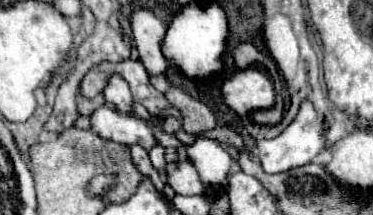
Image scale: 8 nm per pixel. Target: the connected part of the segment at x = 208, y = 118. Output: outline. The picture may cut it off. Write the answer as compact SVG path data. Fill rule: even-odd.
M170 88L166 98L170 98L170 102L174 102L174 106L178 106L178 110L182 110L182 116L184 116L182 128L186 132L196 134L196 132L214 128L214 116L212 116L210 108L204 106L200 100L194 100L180 88Z

